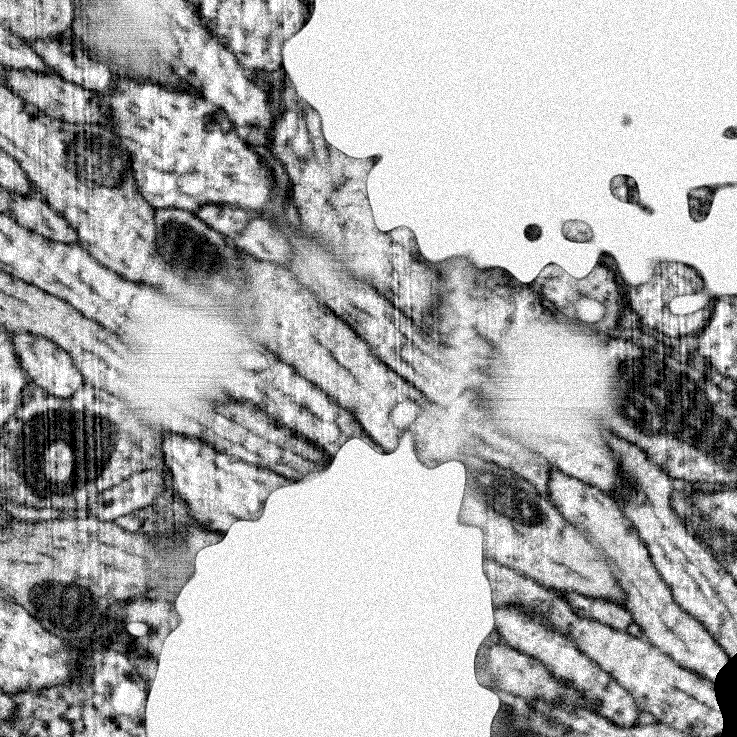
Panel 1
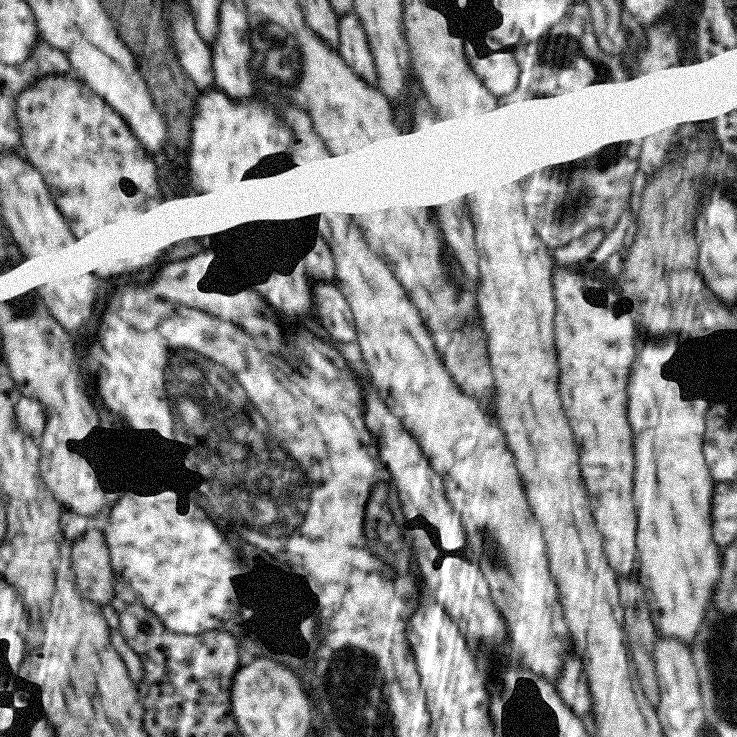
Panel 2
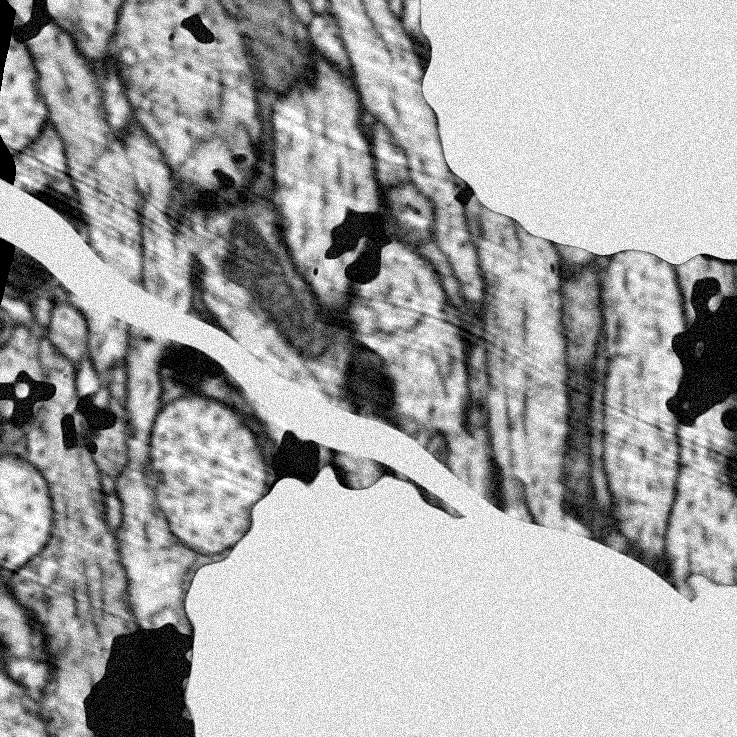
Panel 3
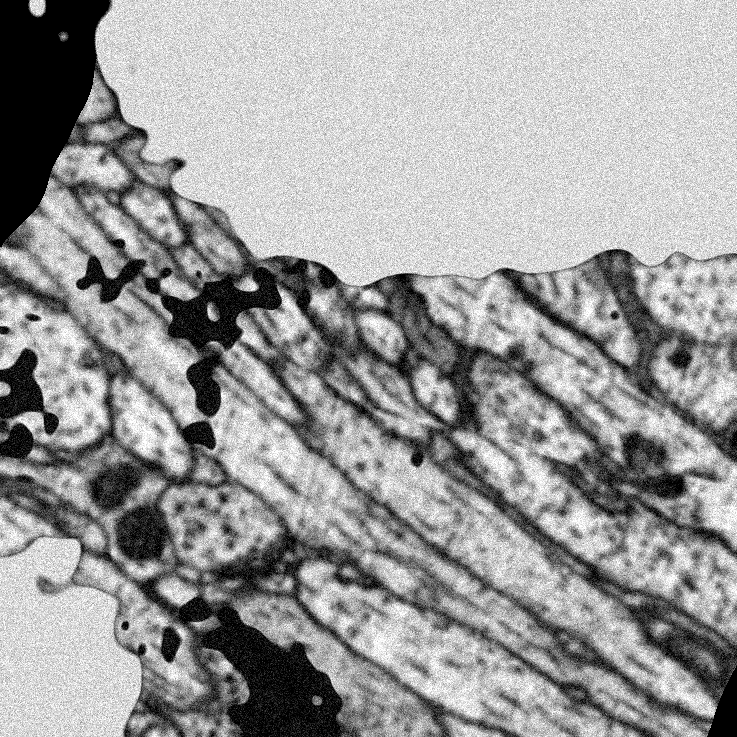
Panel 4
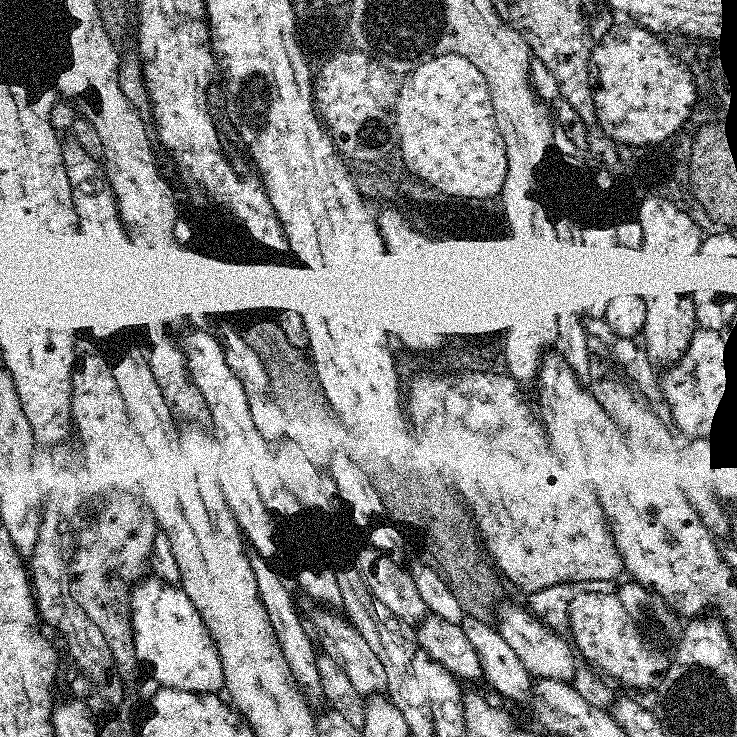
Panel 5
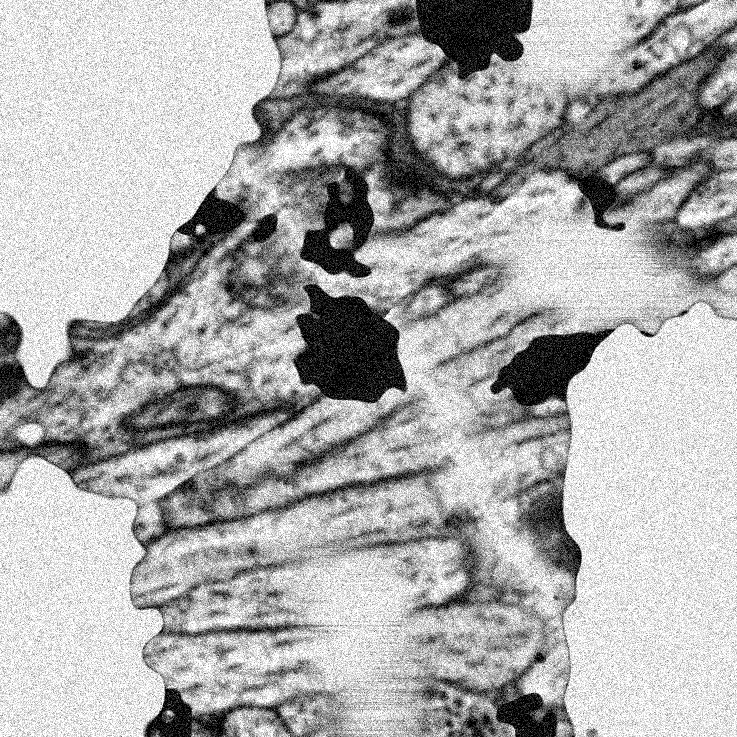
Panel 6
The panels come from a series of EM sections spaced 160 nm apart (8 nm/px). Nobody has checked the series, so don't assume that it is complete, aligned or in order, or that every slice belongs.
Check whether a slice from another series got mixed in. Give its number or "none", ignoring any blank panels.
none

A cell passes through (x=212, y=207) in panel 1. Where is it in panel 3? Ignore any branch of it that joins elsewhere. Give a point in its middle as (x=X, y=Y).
(x=391, y=163)

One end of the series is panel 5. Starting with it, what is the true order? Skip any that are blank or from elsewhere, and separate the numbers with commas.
5, 4, 3, 6, 2, 1

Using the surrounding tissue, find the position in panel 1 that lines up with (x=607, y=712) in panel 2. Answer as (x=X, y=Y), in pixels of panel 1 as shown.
(x=617, y=633)

